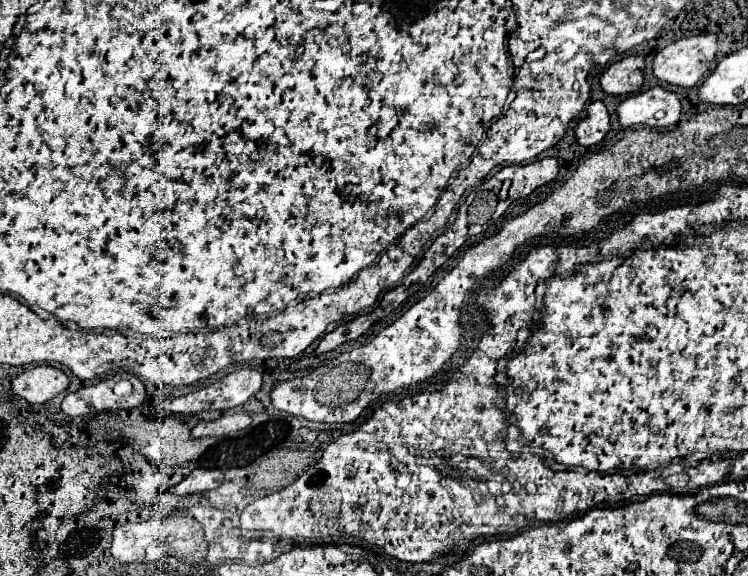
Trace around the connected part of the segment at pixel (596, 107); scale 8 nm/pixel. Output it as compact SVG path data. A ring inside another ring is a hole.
M602 100L590 102L588 116L576 126L576 140L582 146L594 146L610 132L610 112Z

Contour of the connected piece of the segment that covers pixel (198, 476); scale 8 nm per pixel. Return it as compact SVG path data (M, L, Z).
M198 468L188 478L184 478L180 484L172 486L170 492L176 494L176 496L190 496L190 494L214 490L222 482L224 482L224 474L220 470L204 470L204 468Z

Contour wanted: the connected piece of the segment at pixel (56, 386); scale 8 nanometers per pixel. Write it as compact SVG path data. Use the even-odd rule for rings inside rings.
M36 366L12 380L12 390L30 404L44 404L68 388L68 376L54 366Z

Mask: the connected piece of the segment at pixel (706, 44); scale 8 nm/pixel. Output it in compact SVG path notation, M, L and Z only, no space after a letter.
M698 34L668 44L654 58L654 76L662 82L692 88L712 66L716 58L718 36Z

